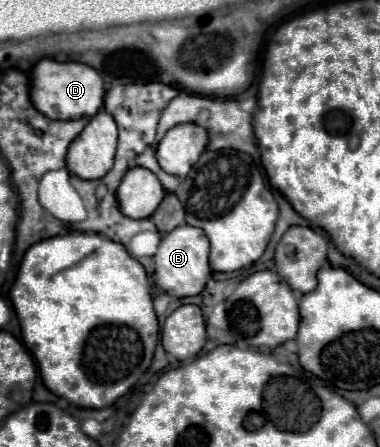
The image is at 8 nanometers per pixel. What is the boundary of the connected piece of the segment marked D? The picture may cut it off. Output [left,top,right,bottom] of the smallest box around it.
[30,58,104,120]

